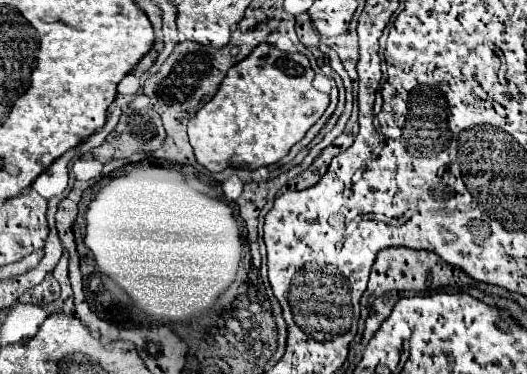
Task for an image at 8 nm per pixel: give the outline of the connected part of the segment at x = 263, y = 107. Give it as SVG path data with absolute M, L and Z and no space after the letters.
M260 43L258 47L254 47L246 59L238 61L228 71L216 95L188 121L188 137L190 145L194 147L196 161L208 171L218 173L224 171L226 167L236 167L236 169L268 167L280 161L282 157L286 157L288 151L298 141L302 141L306 131L322 117L322 113L330 103L330 97L314 89L312 81L314 81L314 71L306 55L284 53L270 43Z

